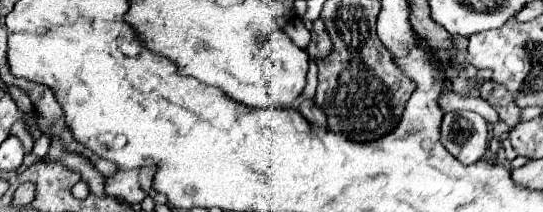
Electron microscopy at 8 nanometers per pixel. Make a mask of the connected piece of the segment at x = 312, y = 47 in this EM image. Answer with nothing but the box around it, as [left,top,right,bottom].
[307,19,331,59]

